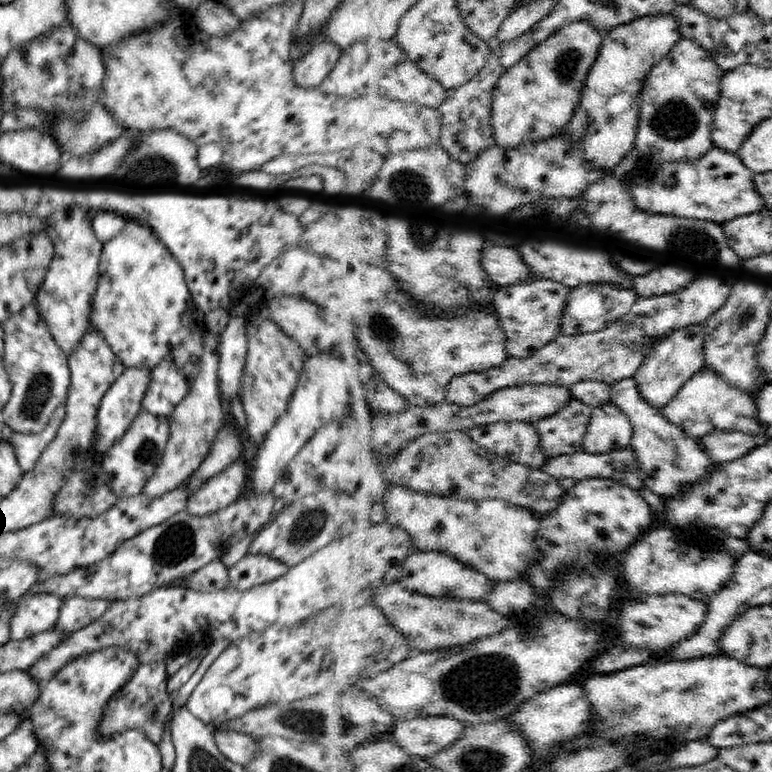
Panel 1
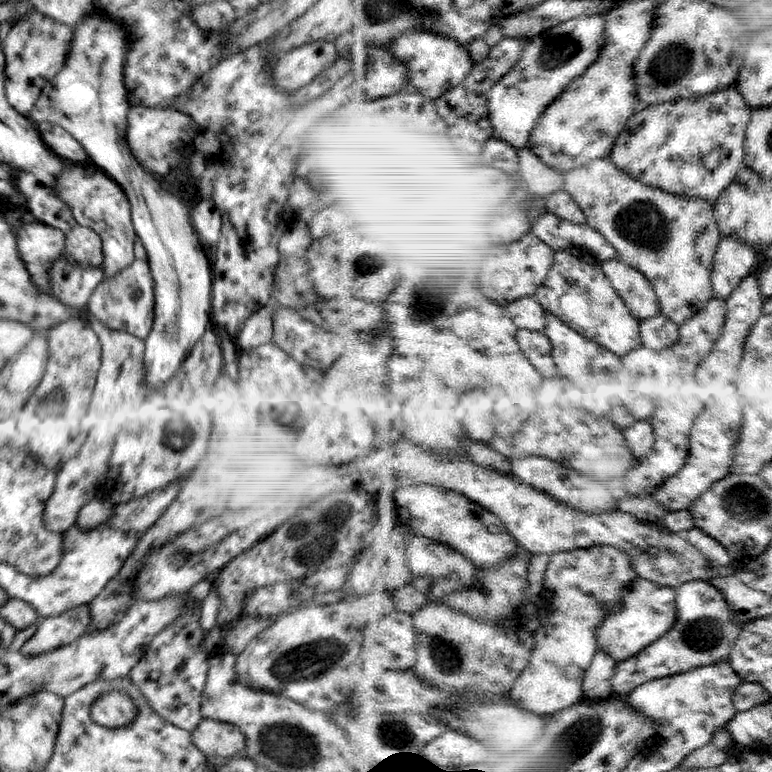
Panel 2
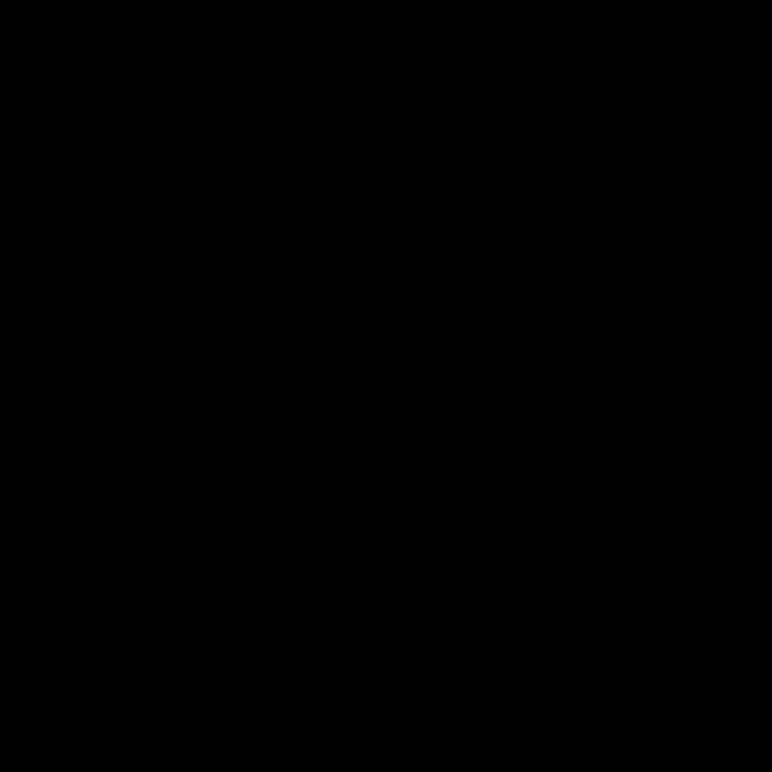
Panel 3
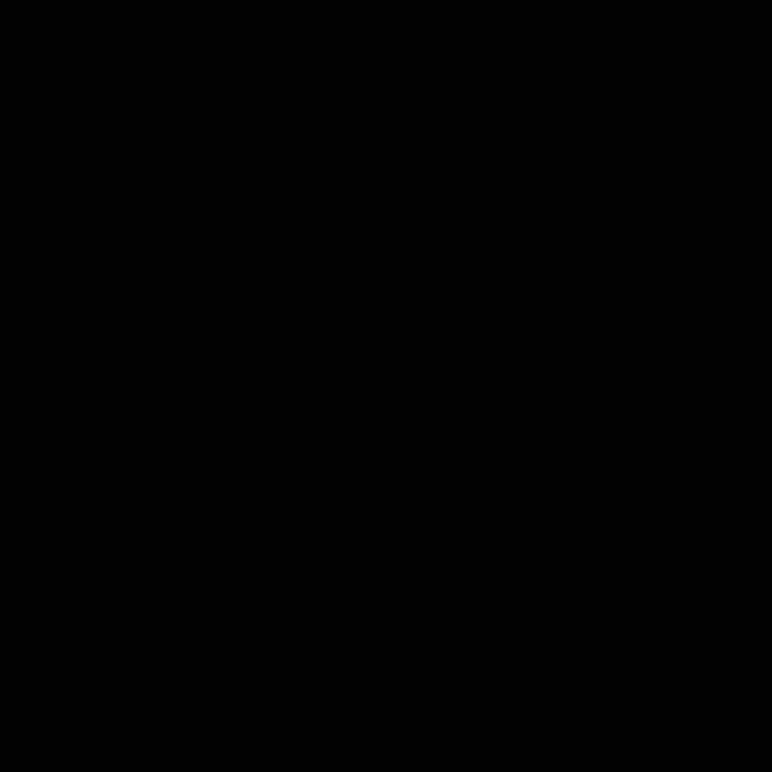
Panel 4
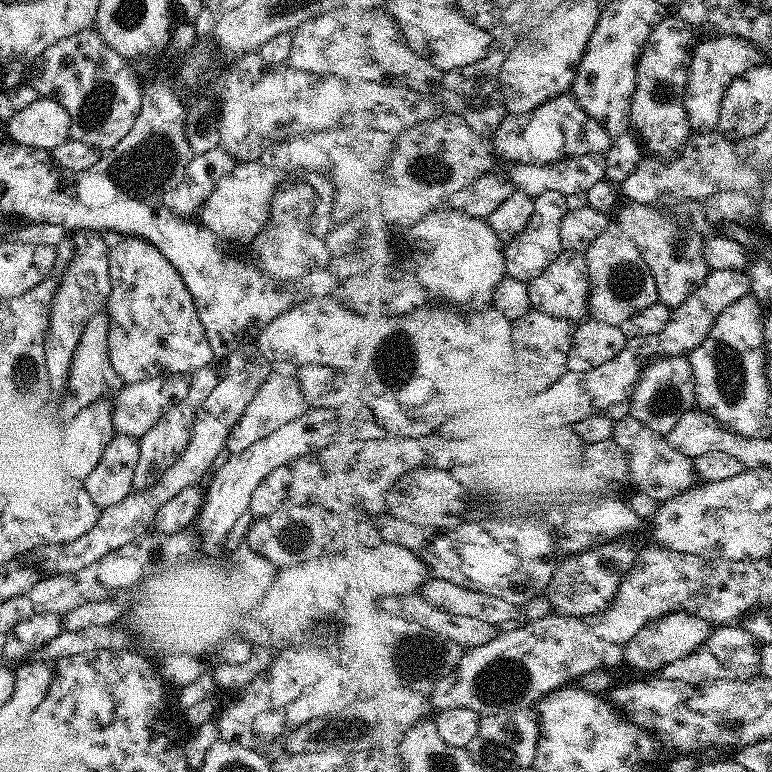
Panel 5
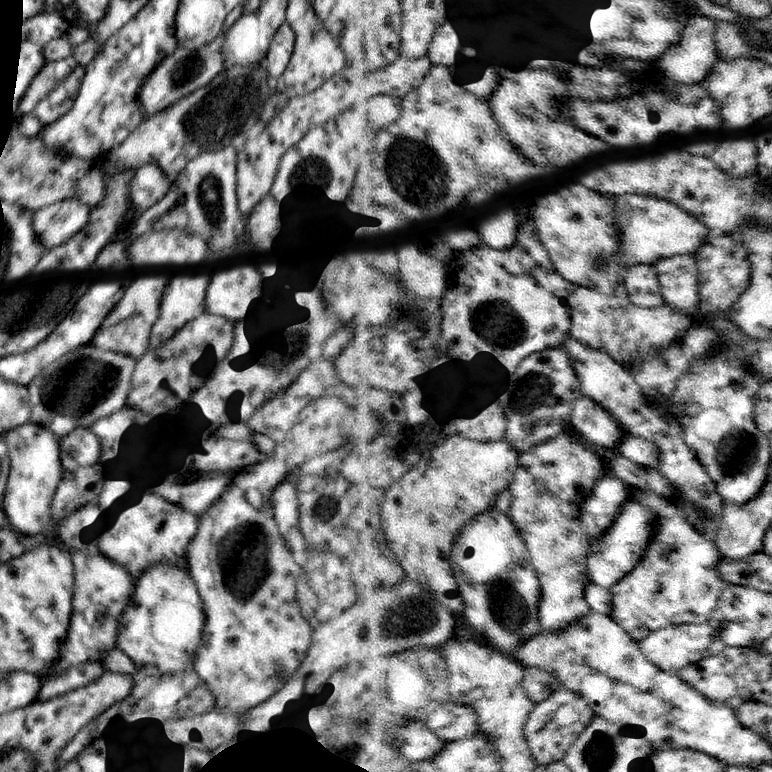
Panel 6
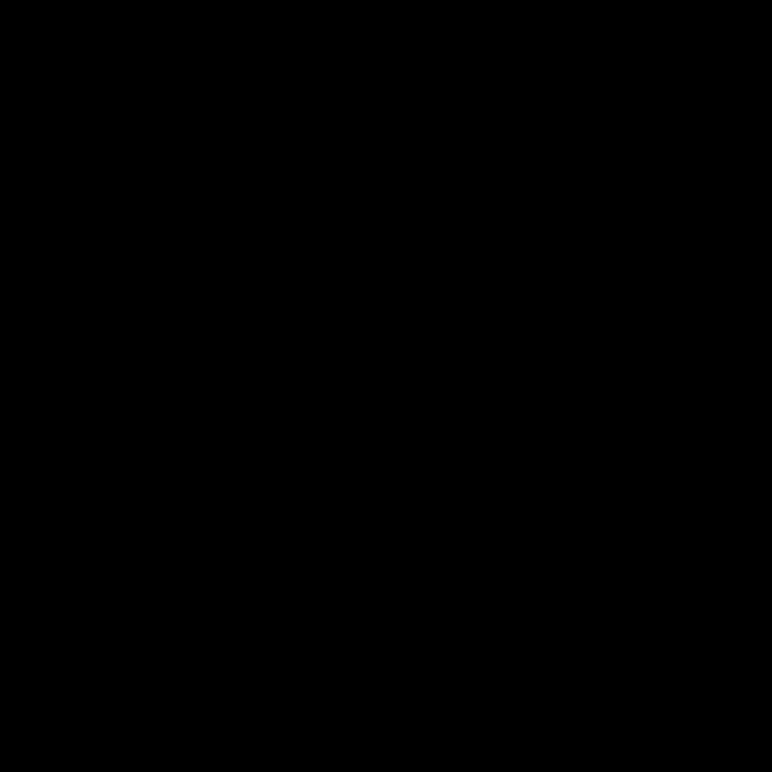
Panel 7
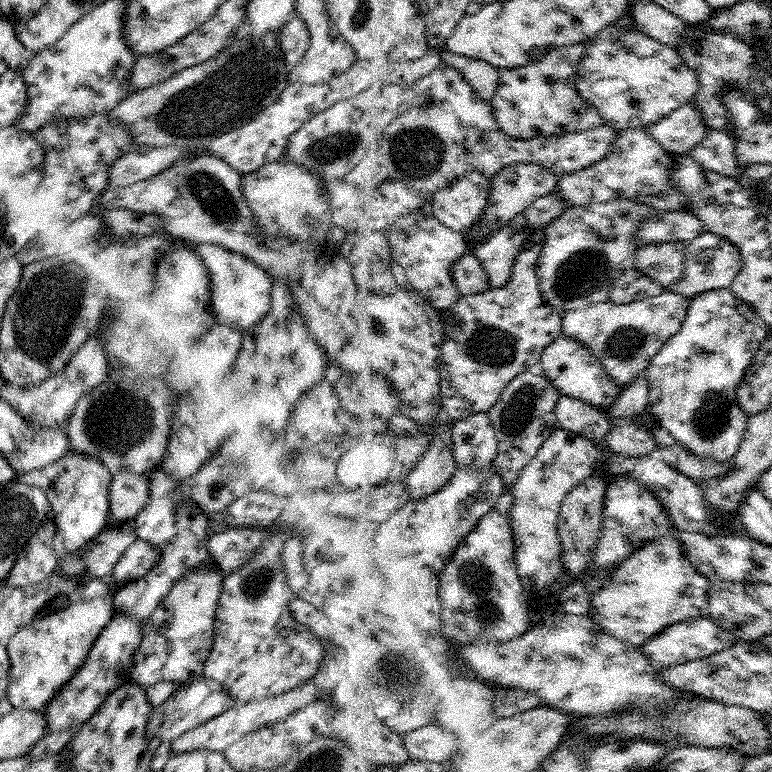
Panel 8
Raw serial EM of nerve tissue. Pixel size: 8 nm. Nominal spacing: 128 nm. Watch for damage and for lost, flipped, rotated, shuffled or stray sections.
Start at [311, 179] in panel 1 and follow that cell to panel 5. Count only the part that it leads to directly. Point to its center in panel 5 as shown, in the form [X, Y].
[287, 250]

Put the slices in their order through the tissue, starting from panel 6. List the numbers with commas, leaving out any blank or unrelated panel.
6, 8, 5, 1, 2

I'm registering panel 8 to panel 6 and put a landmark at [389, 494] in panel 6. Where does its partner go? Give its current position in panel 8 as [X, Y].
[388, 521]

